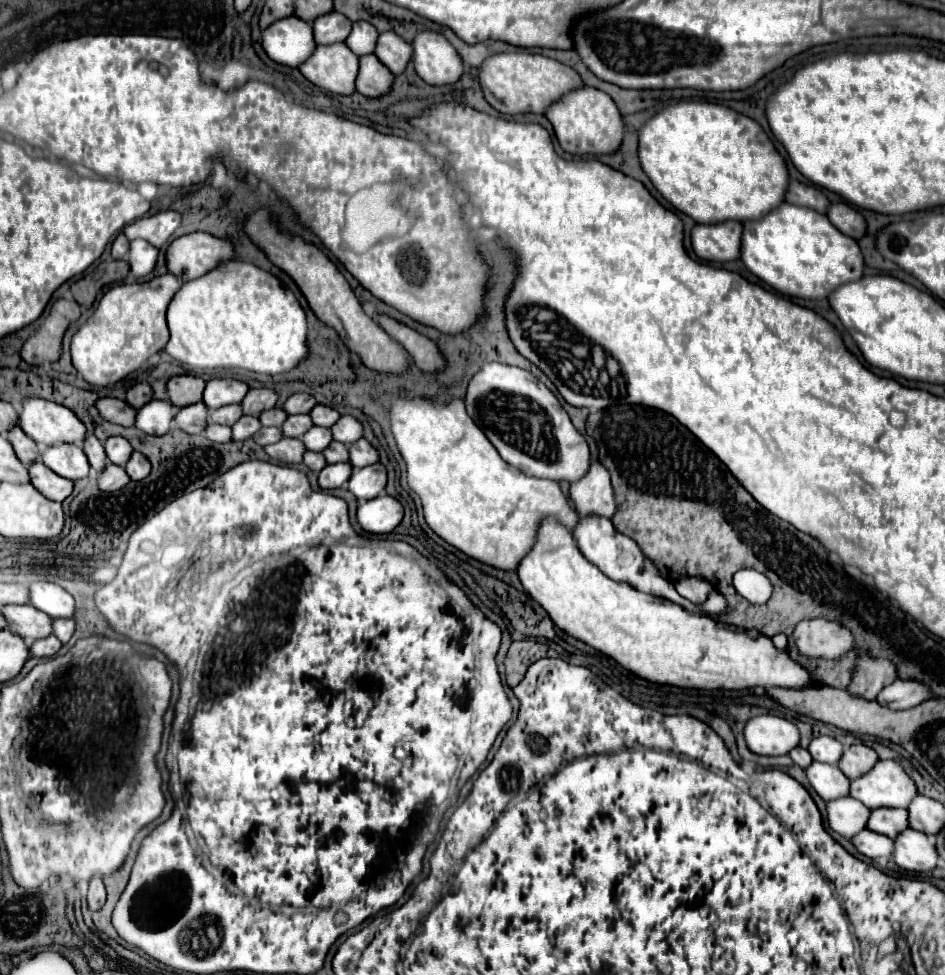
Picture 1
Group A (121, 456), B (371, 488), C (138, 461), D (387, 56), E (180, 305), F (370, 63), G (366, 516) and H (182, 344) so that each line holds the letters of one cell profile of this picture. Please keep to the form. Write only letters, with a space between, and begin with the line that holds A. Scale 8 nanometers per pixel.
A
B
C
D
E H
F
G

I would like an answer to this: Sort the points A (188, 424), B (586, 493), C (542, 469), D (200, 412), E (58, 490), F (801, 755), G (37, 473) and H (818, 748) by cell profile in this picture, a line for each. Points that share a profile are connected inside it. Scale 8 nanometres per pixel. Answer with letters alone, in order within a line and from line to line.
A D
B
C
E G
F
H

